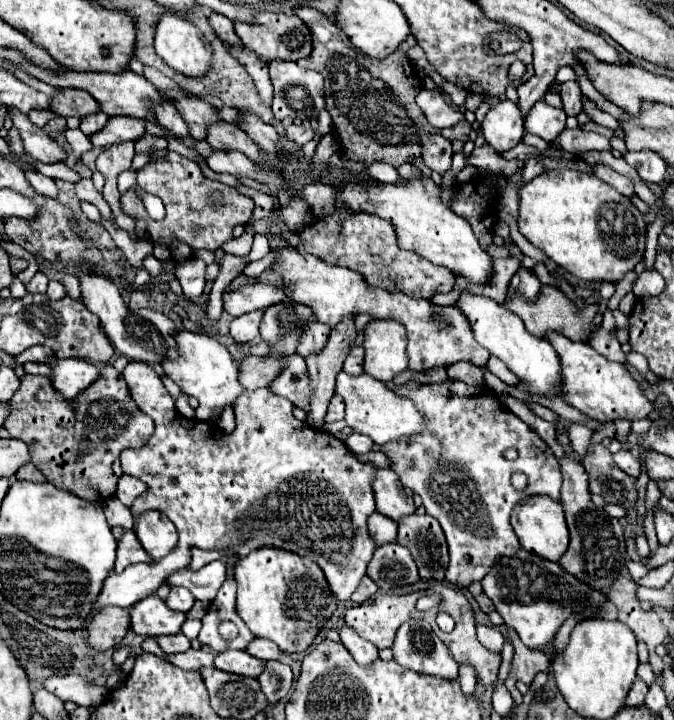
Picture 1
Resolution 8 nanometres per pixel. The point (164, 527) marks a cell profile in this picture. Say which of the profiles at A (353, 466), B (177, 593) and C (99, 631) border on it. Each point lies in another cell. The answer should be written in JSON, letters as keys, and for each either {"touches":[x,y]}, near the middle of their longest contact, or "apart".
{"A":{"touches":[171,523]},"B":"apart","C":"apart"}

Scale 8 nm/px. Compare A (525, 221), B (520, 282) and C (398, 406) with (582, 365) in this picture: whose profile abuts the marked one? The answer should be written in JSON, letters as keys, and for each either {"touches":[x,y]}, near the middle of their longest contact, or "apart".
{"A":"apart","B":"apart","C":"apart"}

